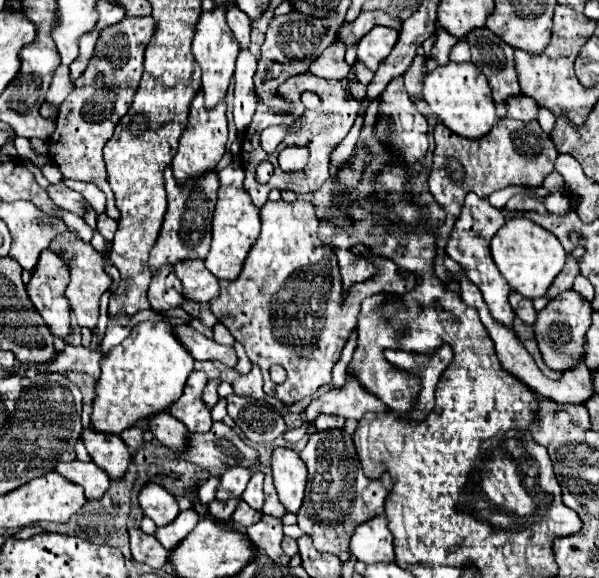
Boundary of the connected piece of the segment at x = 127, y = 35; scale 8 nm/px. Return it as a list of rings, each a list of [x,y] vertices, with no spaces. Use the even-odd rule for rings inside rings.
[[[126,16],[122,22],[108,26],[100,32],[94,56],[86,72],[74,82],[74,92],[60,106],[56,116],[56,130],[48,140],[48,154],[58,164],[62,176],[70,180],[84,180],[96,184],[106,194],[106,214],[114,220],[120,218],[120,210],[116,208],[114,194],[106,180],[102,148],[112,138],[116,124],[132,104],[144,70],[144,48],[152,34],[154,20],[150,16]]]

